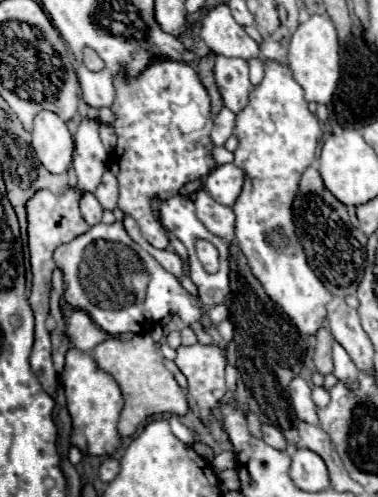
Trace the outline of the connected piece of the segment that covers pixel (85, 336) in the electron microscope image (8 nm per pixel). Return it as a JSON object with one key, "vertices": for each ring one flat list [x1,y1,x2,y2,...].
{"vertices":[[73,311,73,315,67,321,67,337,71,341,73,347,81,349,81,351,89,351,95,345,99,345,101,341,107,339,107,333,103,329,99,329,87,313,83,311]]}

